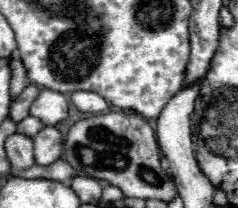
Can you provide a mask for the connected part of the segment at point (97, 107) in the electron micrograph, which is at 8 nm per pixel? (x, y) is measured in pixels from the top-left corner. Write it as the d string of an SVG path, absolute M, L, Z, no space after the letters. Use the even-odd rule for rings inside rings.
M78 90L72 94L72 102L80 112L88 112L88 114L98 114L98 112L108 110L108 102L96 92Z

